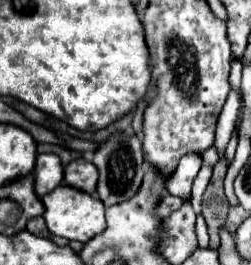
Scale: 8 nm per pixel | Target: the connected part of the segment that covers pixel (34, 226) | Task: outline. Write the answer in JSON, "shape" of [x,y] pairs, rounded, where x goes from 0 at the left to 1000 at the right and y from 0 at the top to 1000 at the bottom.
{"shape":[[[151,815],[151,823],[120,830],[120,838],[112,838],[112,853],[104,853],[104,868],[120,868],[135,891],[191,898],[191,906],[207,906],[207,913],[223,913],[223,921],[271,921],[271,906],[247,906],[247,898],[231,898],[231,891],[215,891],[215,883],[199,883],[199,868],[183,860],[183,845],[175,845],[167,815]]]}

